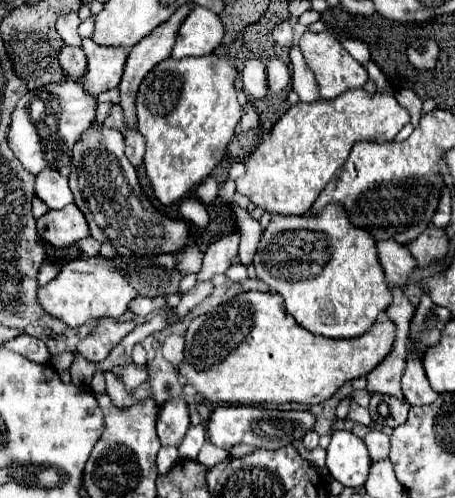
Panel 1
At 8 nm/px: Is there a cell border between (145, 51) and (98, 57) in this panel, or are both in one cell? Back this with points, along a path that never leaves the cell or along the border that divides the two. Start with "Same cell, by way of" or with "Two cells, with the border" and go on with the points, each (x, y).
Two cells, with the border (117, 89), (119, 83), (121, 82), (121, 77), (123, 76), (124, 66), (128, 54), (130, 53), (130, 48)

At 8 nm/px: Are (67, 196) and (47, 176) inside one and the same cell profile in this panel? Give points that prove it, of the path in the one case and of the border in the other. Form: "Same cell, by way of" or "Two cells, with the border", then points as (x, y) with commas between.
Same cell, by way of (53, 189)

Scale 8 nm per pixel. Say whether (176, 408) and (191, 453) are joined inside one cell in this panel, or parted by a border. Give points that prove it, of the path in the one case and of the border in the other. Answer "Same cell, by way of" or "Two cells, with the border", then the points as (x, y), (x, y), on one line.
Two cells, with the border (178, 448), (179, 445), (181, 445), (181, 443), (183, 442), (183, 439), (185, 438), (185, 435), (187, 434), (189, 427), (191, 426)

